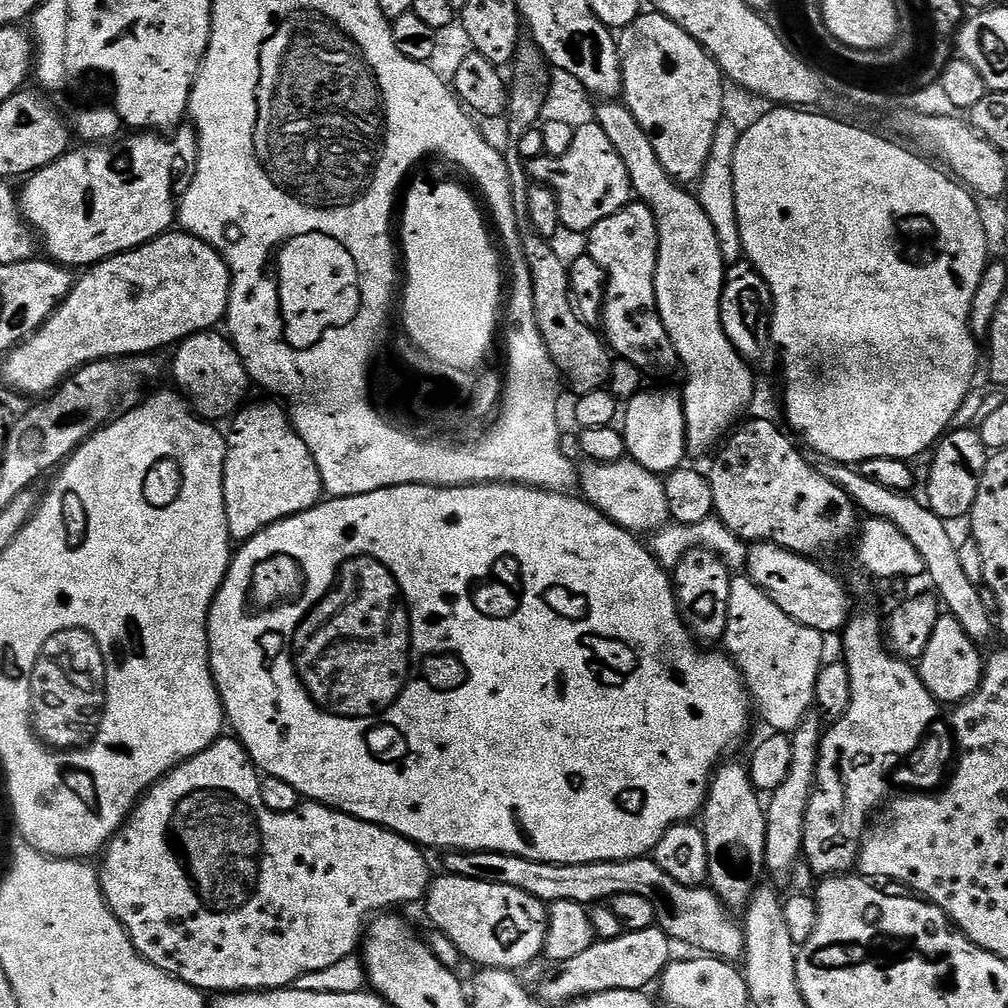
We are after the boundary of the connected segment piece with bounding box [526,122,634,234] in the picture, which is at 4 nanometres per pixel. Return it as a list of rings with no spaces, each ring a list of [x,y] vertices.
[[[597,122],[576,129],[574,142],[566,154],[539,156],[526,165],[531,179],[545,184],[556,195],[560,223],[572,232],[586,234],[598,226],[602,218],[610,218],[610,214],[628,207],[634,196],[630,174],[626,174],[626,162],[622,162],[609,135]]]

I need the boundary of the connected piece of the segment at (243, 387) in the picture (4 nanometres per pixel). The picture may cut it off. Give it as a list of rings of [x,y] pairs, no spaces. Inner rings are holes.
[[[209,330],[181,340],[175,349],[176,357],[172,360],[172,376],[177,384],[175,387],[182,393],[191,411],[209,422],[220,422],[223,416],[231,417],[245,403],[244,395],[250,385],[244,359],[238,354],[231,339],[224,334],[219,336],[218,333]]]

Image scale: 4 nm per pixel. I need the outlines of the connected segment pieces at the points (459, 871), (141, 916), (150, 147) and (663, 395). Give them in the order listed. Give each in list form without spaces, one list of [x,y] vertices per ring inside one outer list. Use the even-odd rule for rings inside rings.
[[[455,850],[449,851],[448,856],[444,860],[447,875],[461,876],[462,878],[474,878],[474,882],[490,882],[491,884],[497,884],[498,886],[514,886],[514,890],[522,890],[526,894],[530,894],[534,898],[538,898],[546,906],[557,904],[558,902],[578,902],[585,906],[600,906],[605,902],[611,902],[618,894],[638,894],[642,898],[646,898],[646,902],[650,902],[650,906],[654,906],[656,911],[656,924],[661,928],[667,936],[671,936],[673,941],[679,942],[680,940],[684,944],[689,944],[692,948],[697,948],[695,951],[700,954],[707,954],[714,956],[722,960],[729,962],[740,962],[744,959],[744,930],[738,923],[731,911],[724,907],[724,903],[716,896],[716,893],[712,891],[711,887],[701,886],[695,888],[694,886],[682,886],[682,882],[674,882],[674,878],[670,878],[670,874],[666,874],[666,870],[662,870],[662,866],[658,866],[655,859],[641,858],[639,860],[615,860],[614,862],[590,862],[589,864],[551,864],[550,862],[538,862],[537,860],[531,860],[530,858],[518,858],[517,856],[511,856],[510,854],[502,854],[501,852],[458,852]]]
[[[216,740],[209,748],[202,750],[202,754],[184,760],[144,793],[126,823],[108,841],[108,846],[102,853],[104,861],[98,864],[100,889],[103,890],[112,913],[128,931],[133,946],[154,966],[208,994],[287,988],[295,985],[307,972],[321,972],[326,970],[326,966],[334,966],[334,962],[342,962],[361,947],[362,937],[373,918],[389,910],[399,909],[396,908],[399,904],[416,904],[419,900],[421,903],[427,897],[434,879],[434,871],[432,872],[424,857],[427,856],[425,849],[388,828],[359,820],[350,814],[339,812],[337,808],[311,802],[301,803],[299,808],[286,814],[266,810],[262,802],[261,779],[261,773],[239,740]]]
[[[181,126],[171,134],[140,130],[125,135],[119,142],[92,142],[80,147],[84,148],[73,147],[52,165],[33,172],[23,181],[24,189],[18,192],[18,207],[43,247],[44,244],[48,247],[47,255],[69,270],[101,264],[169,231],[177,223],[180,198],[192,184],[200,157],[200,143],[188,126]]]
[[[637,392],[623,405],[622,431],[628,447],[627,455],[646,466],[646,470],[667,474],[685,463],[688,443],[684,425],[684,405],[677,393],[675,396],[672,392]]]

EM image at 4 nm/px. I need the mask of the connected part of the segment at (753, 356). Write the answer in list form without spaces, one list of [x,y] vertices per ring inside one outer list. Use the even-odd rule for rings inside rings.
[[[741,262],[731,265],[724,274],[724,289],[720,303],[720,321],[726,338],[747,360],[753,369],[768,374],[778,364],[778,349],[772,343],[772,291],[762,274],[752,264]]]

